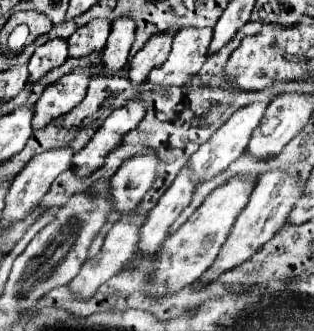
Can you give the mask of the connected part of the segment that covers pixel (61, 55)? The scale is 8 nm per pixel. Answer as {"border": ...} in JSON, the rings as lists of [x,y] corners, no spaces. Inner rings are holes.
{"border":[[[50,39],[48,43],[36,47],[30,63],[28,63],[28,71],[30,71],[30,81],[42,79],[50,69],[62,65],[68,57],[68,41],[66,39]]]}

